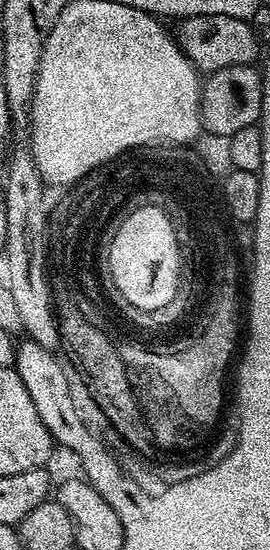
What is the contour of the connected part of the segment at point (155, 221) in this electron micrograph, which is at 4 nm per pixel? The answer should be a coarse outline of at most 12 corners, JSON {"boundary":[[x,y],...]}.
{"boundary":[[135,209],[109,245],[131,305],[174,299],[181,258],[170,217]]}

